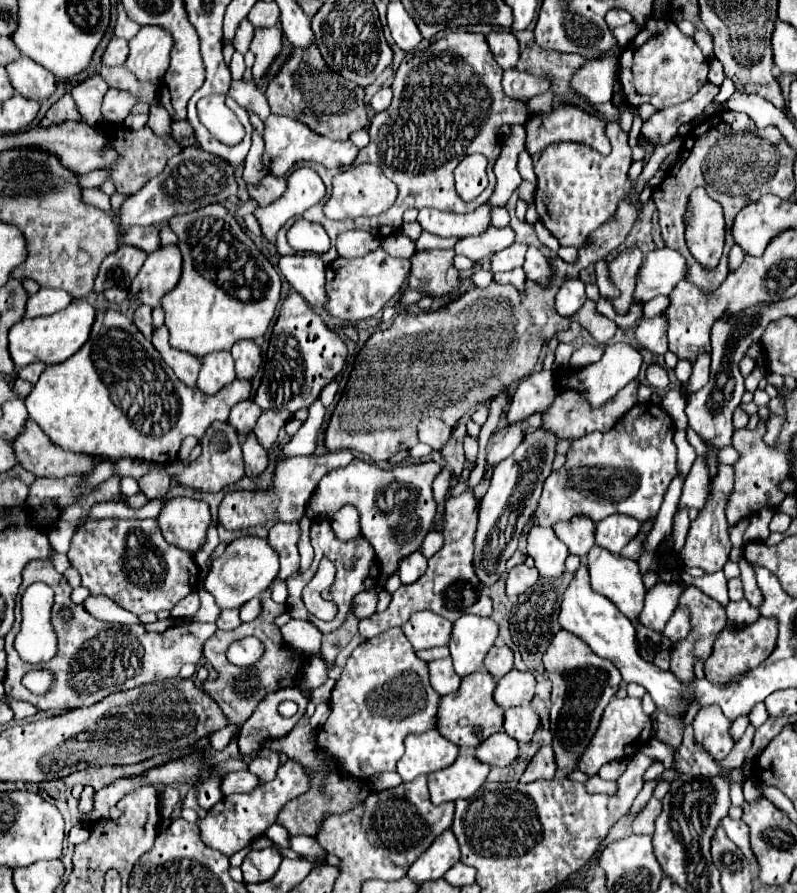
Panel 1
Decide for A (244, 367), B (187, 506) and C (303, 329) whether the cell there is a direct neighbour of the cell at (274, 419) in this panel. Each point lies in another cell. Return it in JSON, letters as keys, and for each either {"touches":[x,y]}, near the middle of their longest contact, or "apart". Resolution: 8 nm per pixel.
{"A":"apart","B":"apart","C":{"touches":[277,410]}}

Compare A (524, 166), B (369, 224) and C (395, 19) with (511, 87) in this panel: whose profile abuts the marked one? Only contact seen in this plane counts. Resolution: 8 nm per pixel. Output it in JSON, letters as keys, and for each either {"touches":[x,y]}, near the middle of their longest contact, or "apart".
{"A":"apart","B":{"touches":[506,93]},"C":"apart"}

